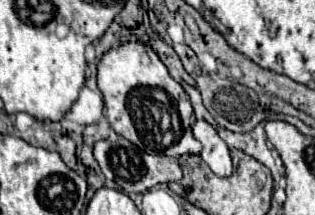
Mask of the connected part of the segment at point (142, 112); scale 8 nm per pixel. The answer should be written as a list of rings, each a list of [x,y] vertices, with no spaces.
[[[127,42],[105,52],[99,62],[97,86],[105,98],[105,116],[111,128],[133,142],[141,152],[165,154],[171,158],[201,152],[201,142],[195,140],[191,132],[195,116],[189,96],[181,84],[171,78],[151,46]]]

